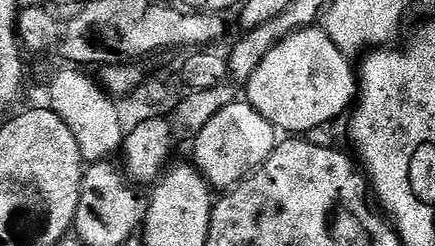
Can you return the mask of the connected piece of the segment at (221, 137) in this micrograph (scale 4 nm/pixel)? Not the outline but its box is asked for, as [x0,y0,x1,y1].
[193,100,276,192]

